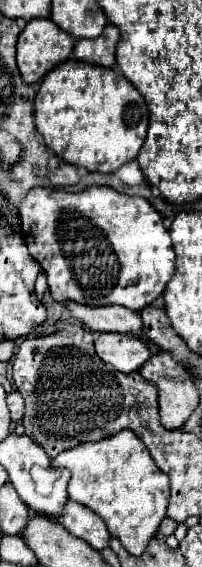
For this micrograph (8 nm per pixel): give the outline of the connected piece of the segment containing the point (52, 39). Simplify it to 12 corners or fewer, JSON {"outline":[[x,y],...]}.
{"outline":[[51,18],[29,20],[17,42],[27,84],[71,58],[75,38]]}

